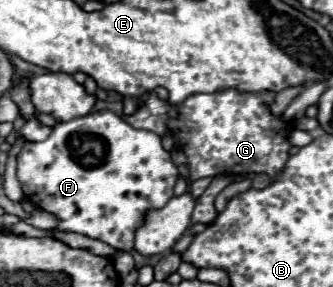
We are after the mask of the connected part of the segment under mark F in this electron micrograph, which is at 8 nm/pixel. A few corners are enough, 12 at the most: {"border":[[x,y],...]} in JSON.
{"border":[[109,110],[25,142],[17,180],[59,230],[121,252],[179,170]]}

